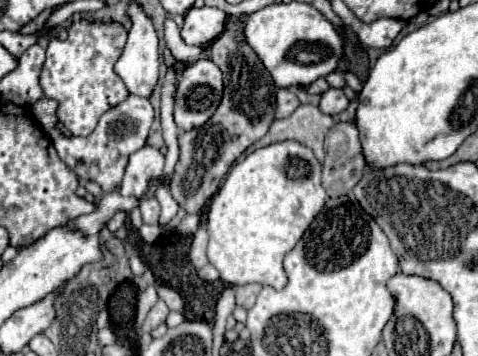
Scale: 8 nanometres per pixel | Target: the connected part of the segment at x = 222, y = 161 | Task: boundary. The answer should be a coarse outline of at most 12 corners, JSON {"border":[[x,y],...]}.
{"border":[[232,21],[212,41],[224,97],[178,137],[170,191],[200,213],[276,119],[276,87]]}

